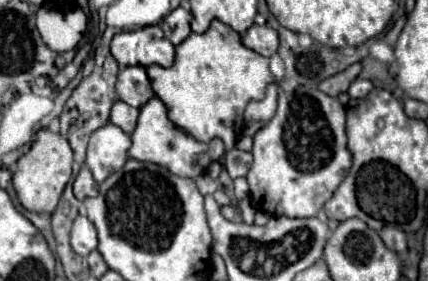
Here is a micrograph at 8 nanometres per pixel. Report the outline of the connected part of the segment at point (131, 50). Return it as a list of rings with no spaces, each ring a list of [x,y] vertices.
[[[151,25],[137,31],[117,33],[111,41],[111,55],[119,65],[161,65],[171,67],[175,61],[175,47],[165,39],[161,27]]]

